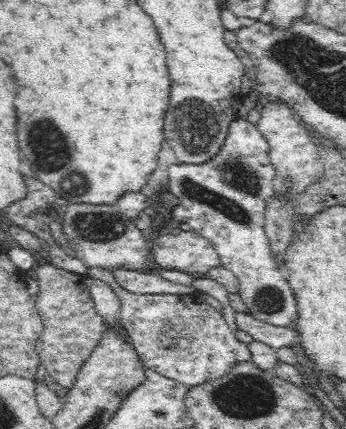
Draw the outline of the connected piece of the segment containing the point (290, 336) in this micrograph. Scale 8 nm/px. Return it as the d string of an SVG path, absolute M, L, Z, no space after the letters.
M236 312L235 323L238 330L246 331L256 341L261 341L274 350L289 347L300 340L299 332L294 325L288 327L270 325L249 313Z

